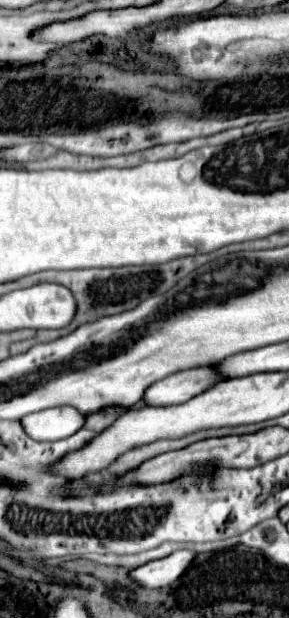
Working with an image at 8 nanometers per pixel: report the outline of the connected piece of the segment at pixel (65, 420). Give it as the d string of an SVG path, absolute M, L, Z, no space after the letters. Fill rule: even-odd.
M70 405L30 413L28 417L22 419L26 433L34 441L60 441L82 429L84 423L86 423L84 413L72 409Z

